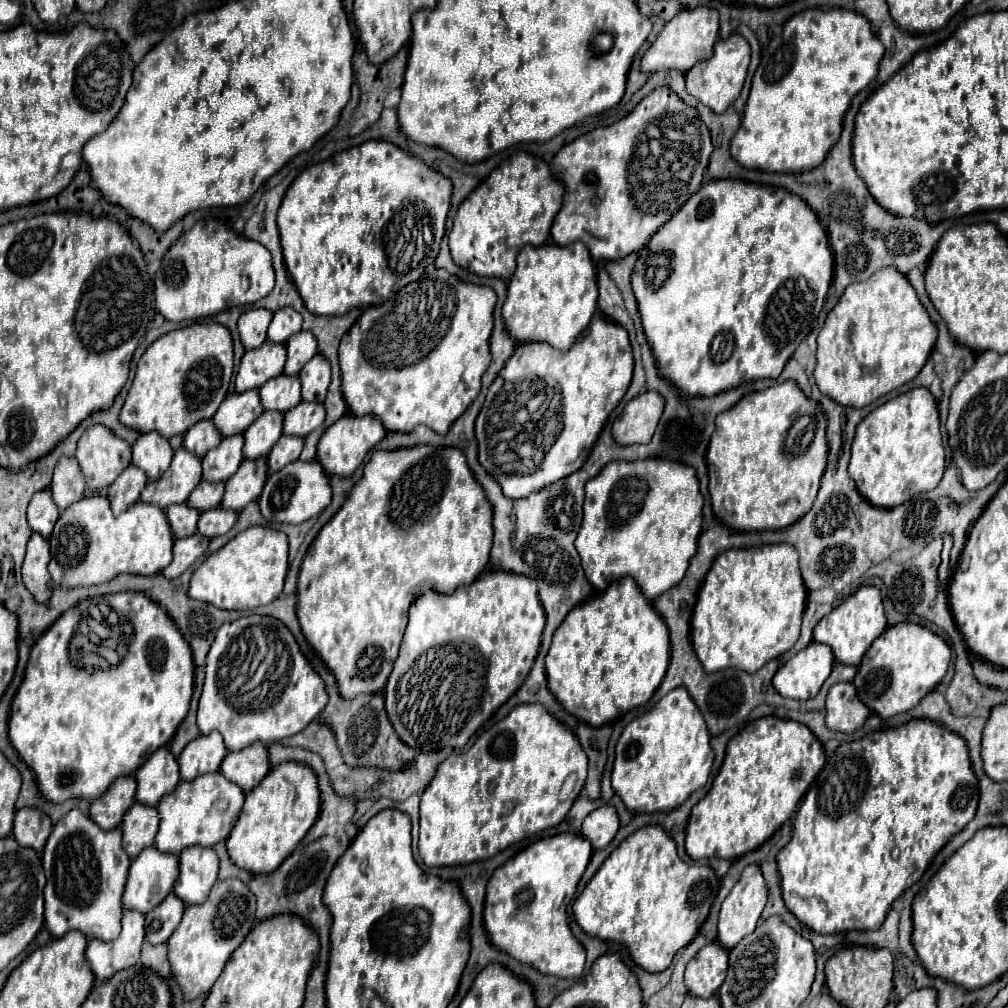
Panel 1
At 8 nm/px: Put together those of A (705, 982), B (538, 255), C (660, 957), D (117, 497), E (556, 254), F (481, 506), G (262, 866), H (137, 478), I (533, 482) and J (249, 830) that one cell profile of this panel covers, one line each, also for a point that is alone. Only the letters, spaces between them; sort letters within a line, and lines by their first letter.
A
B E
C
D H
F
G J
I

